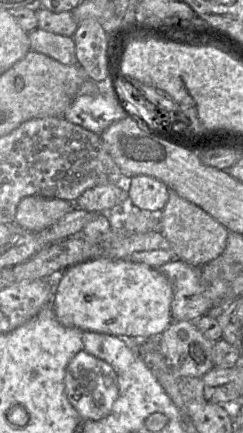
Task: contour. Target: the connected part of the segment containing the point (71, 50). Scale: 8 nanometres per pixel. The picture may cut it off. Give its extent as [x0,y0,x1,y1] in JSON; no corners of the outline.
[28,28,77,65]

